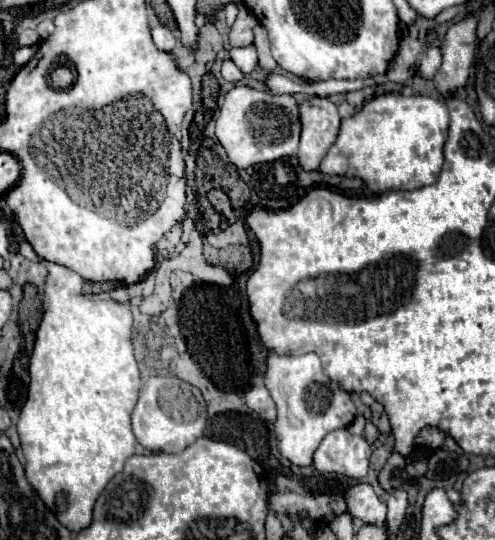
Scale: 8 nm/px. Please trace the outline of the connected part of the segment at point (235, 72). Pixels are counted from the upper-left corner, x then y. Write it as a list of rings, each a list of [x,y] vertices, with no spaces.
[[[224,60],[224,64],[222,64],[222,78],[226,80],[226,82],[232,82],[232,84],[236,84],[238,80],[242,80],[242,72],[236,68],[236,64],[232,62],[232,60]]]

